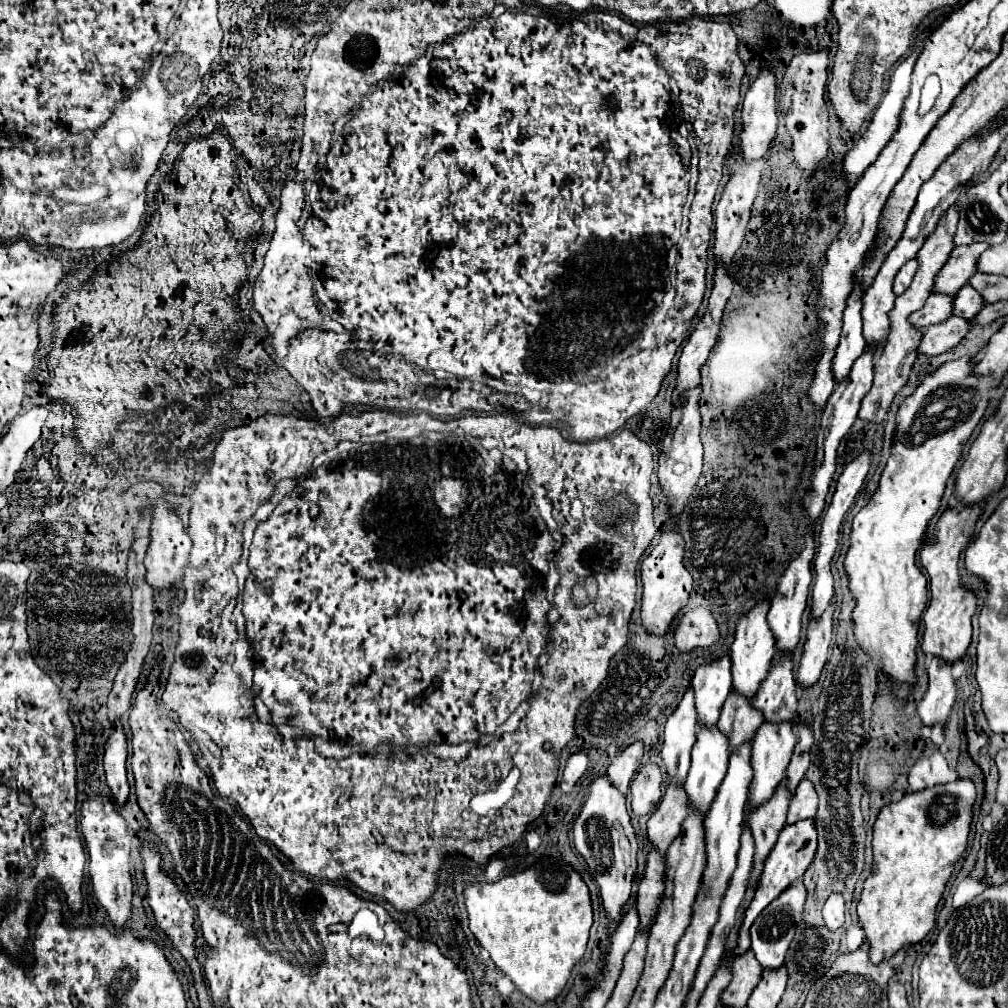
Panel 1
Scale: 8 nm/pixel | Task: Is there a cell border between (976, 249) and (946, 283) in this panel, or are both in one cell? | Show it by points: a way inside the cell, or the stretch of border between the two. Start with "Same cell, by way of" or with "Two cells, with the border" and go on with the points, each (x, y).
Same cell, by way of (946, 279)

